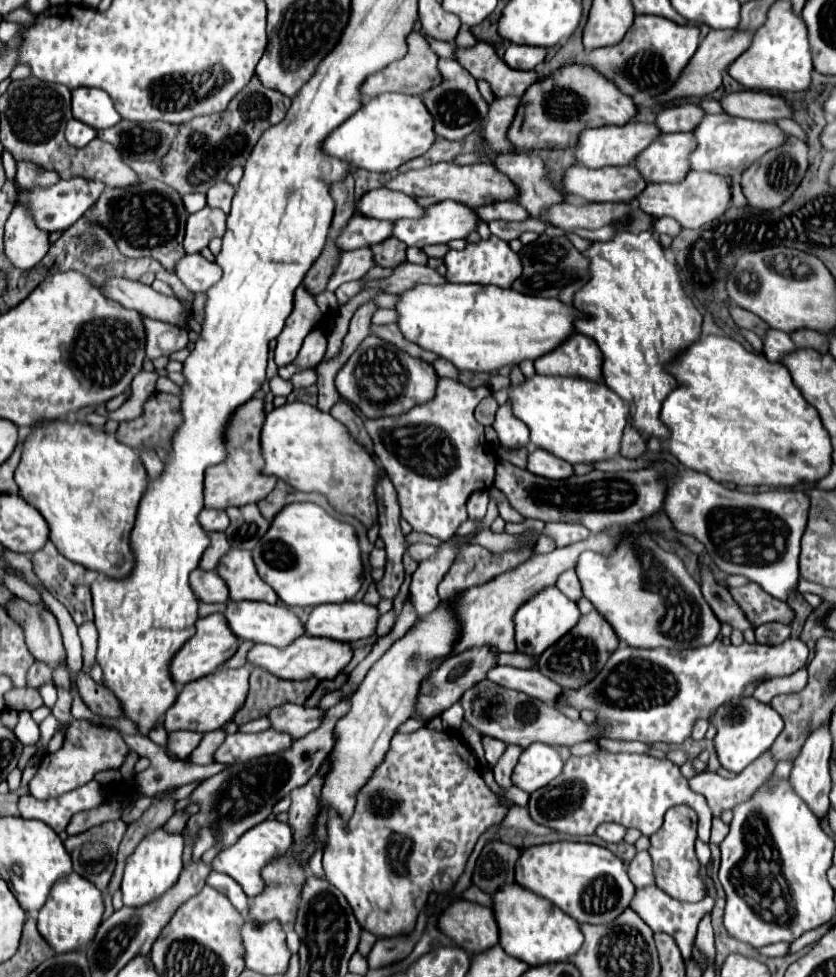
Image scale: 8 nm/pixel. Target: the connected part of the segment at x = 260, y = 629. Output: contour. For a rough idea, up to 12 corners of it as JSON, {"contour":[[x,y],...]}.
{"contour":[[227,602],[239,640],[287,646],[303,624],[267,602]]}

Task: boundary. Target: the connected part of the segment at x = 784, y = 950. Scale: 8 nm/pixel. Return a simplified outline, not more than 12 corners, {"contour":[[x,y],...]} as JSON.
{"contour":[[791,944],[765,946],[759,952],[767,956],[785,956],[789,954]]}

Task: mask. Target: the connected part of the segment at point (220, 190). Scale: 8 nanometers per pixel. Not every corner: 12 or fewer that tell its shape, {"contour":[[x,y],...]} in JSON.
{"contour":[[219,182],[207,192],[207,206],[227,214],[235,194],[231,184]]}

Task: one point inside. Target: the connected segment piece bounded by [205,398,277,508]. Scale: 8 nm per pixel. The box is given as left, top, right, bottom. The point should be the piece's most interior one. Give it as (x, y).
(237, 481)

